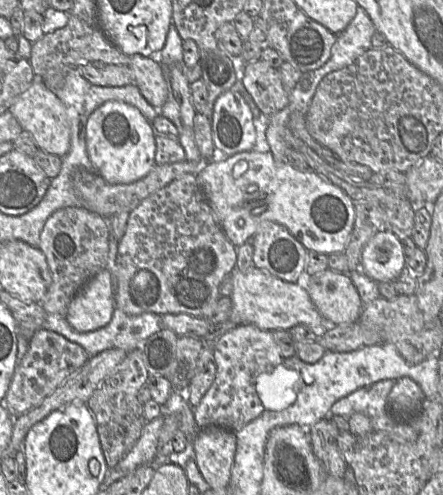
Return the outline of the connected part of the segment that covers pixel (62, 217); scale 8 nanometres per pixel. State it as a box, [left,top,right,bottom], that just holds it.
[39,206,109,317]

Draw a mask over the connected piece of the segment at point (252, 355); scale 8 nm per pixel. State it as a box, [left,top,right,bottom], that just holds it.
[193,324,283,432]

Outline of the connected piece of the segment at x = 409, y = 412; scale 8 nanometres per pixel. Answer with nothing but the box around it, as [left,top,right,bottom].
[388,377,426,420]

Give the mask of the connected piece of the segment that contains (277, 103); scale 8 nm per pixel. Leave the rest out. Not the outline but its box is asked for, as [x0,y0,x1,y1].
[242,60,290,116]

